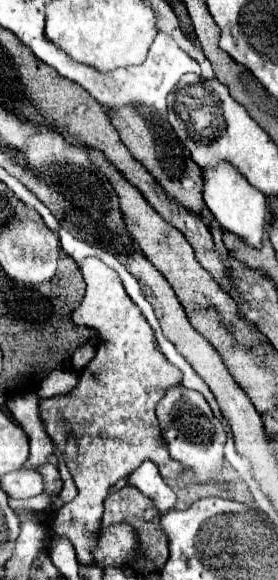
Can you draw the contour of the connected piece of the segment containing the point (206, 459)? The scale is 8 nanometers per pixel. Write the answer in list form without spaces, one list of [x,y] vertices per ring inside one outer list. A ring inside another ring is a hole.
[[[175,386],[157,402],[157,420],[163,440],[167,442],[169,456],[179,464],[183,464],[183,468],[193,470],[197,484],[209,484],[209,482],[219,484],[221,468],[225,462],[223,446],[227,436],[223,424],[213,416],[205,398],[195,390]]]

